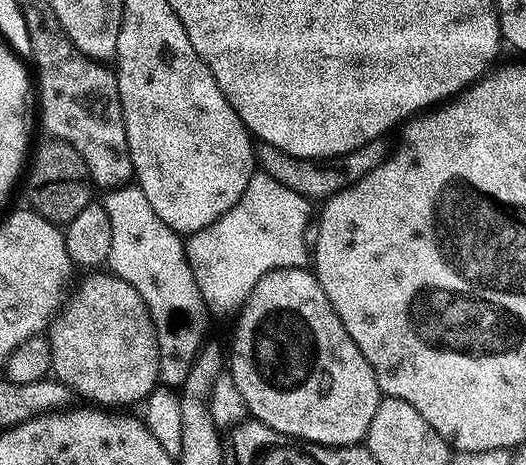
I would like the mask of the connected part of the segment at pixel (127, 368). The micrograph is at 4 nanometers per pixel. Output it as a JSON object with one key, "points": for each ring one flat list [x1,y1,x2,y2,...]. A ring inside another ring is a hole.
{"points":[[90,274,82,286,77,287,76,293,69,299,69,302,63,307,60,318,53,321,52,327,48,332,48,339,52,346,52,372,61,384,66,384,73,393,84,396,85,401,93,402,98,406,112,406,108,404,132,404,136,400,138,402,145,401,146,397,159,387,158,371,160,370,160,350,158,349,158,339,156,338,156,326,150,317,148,306,144,302,144,298,140,298,140,294,128,282,124,282,113,274,105,274,106,276,98,276,102,274]]}

